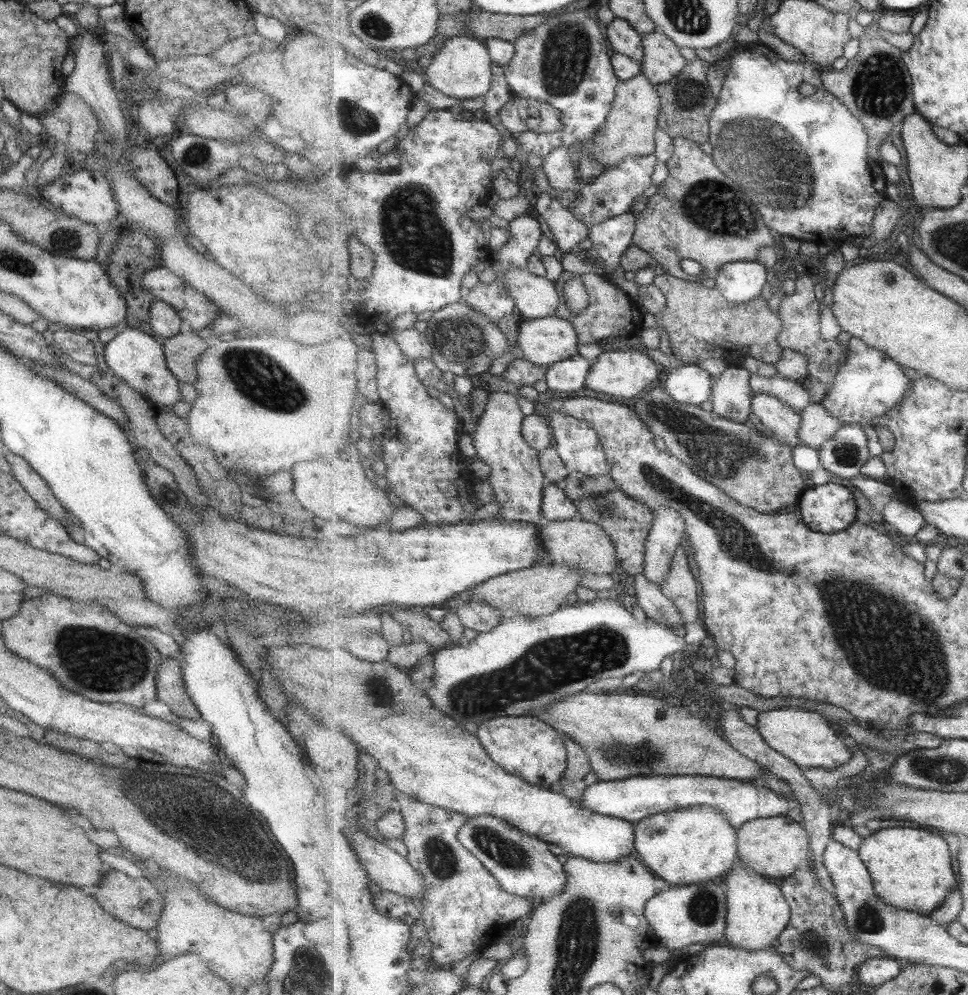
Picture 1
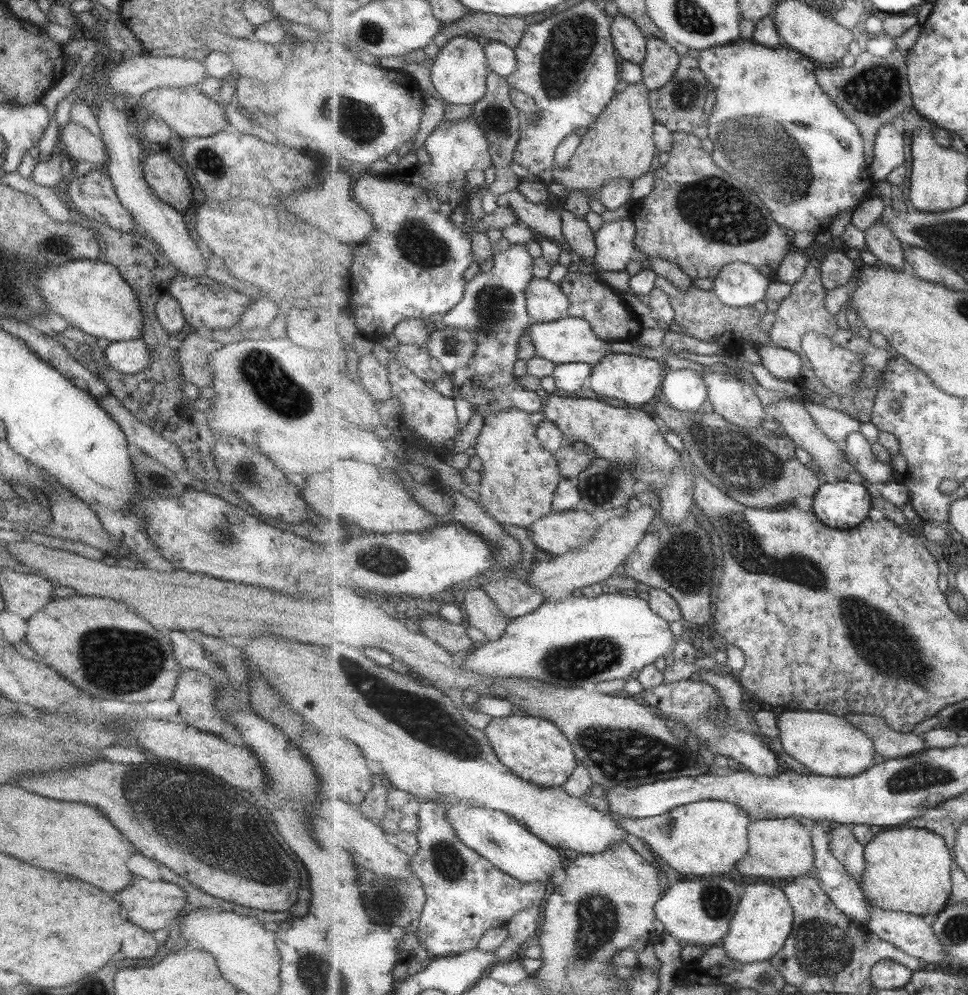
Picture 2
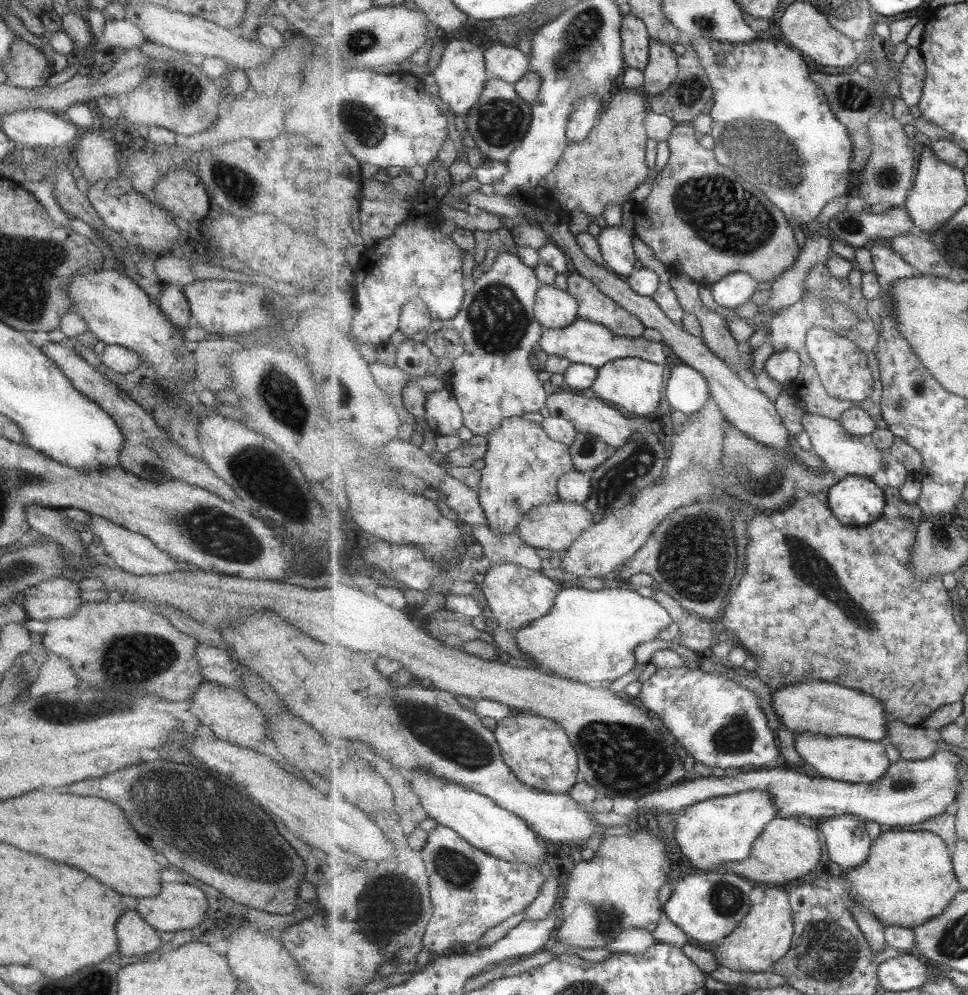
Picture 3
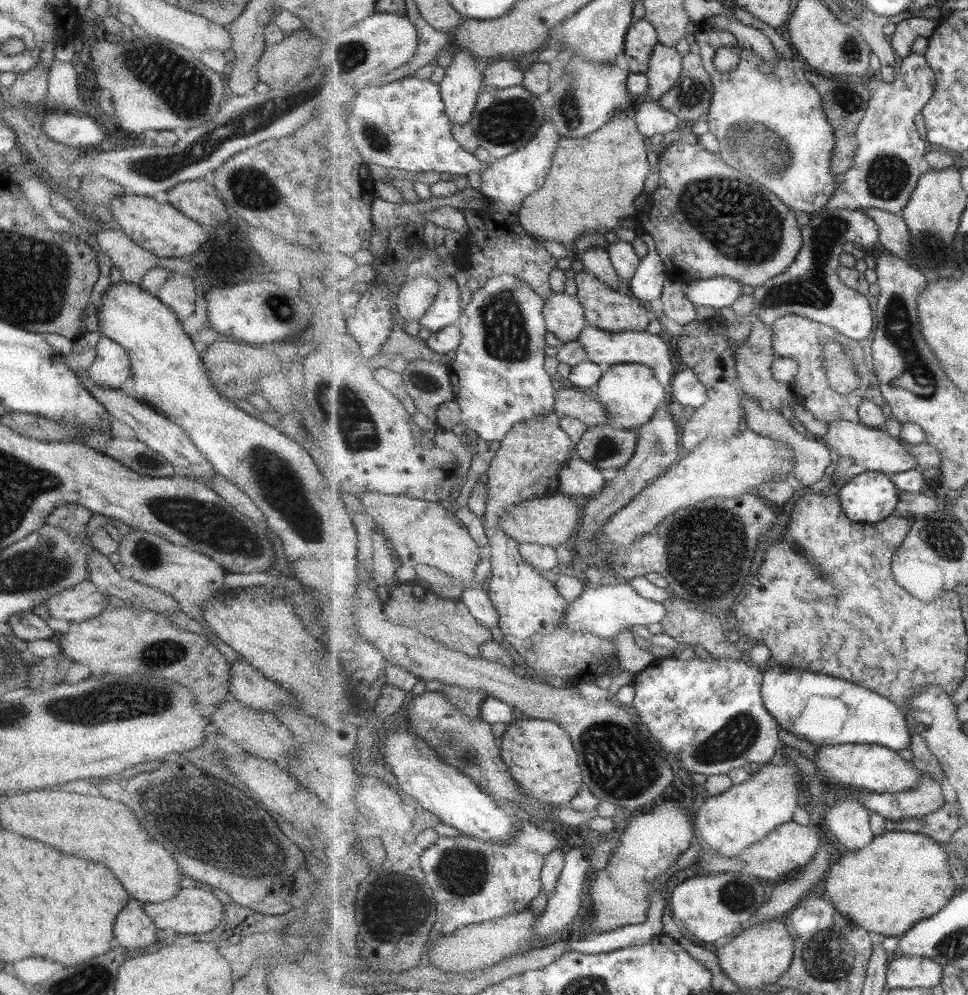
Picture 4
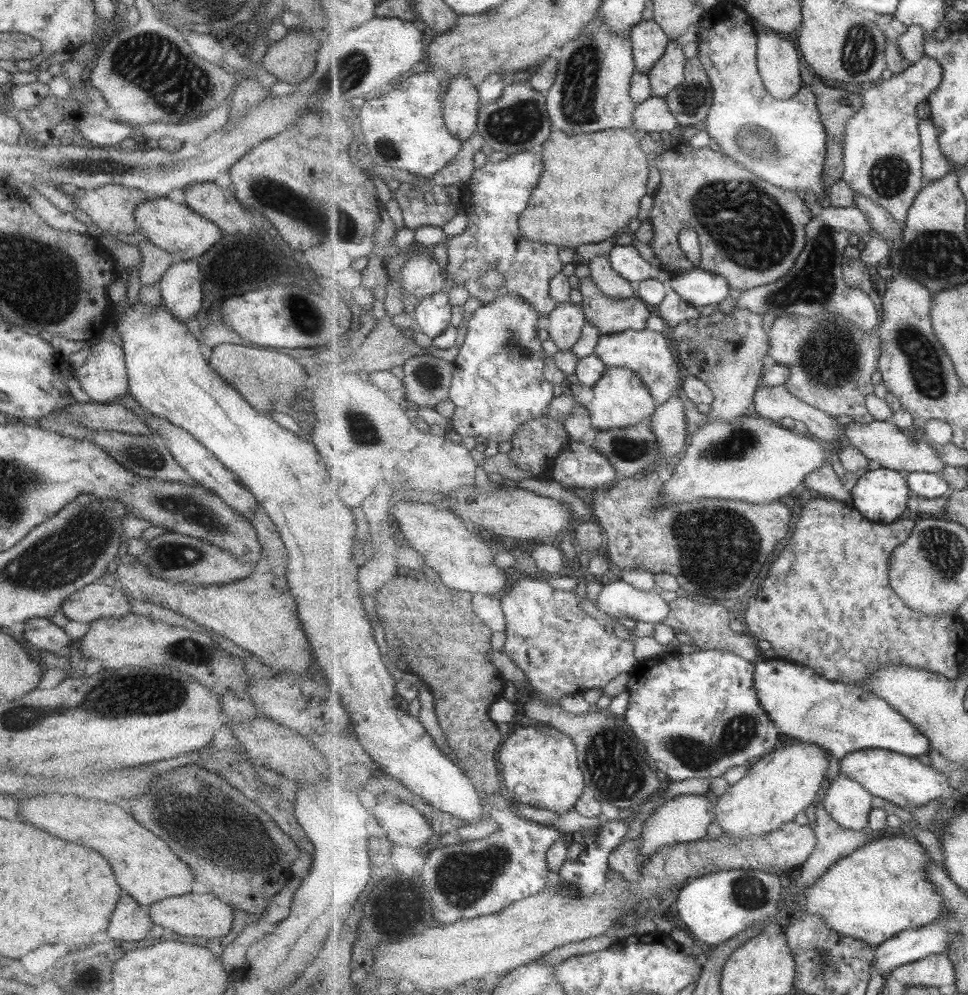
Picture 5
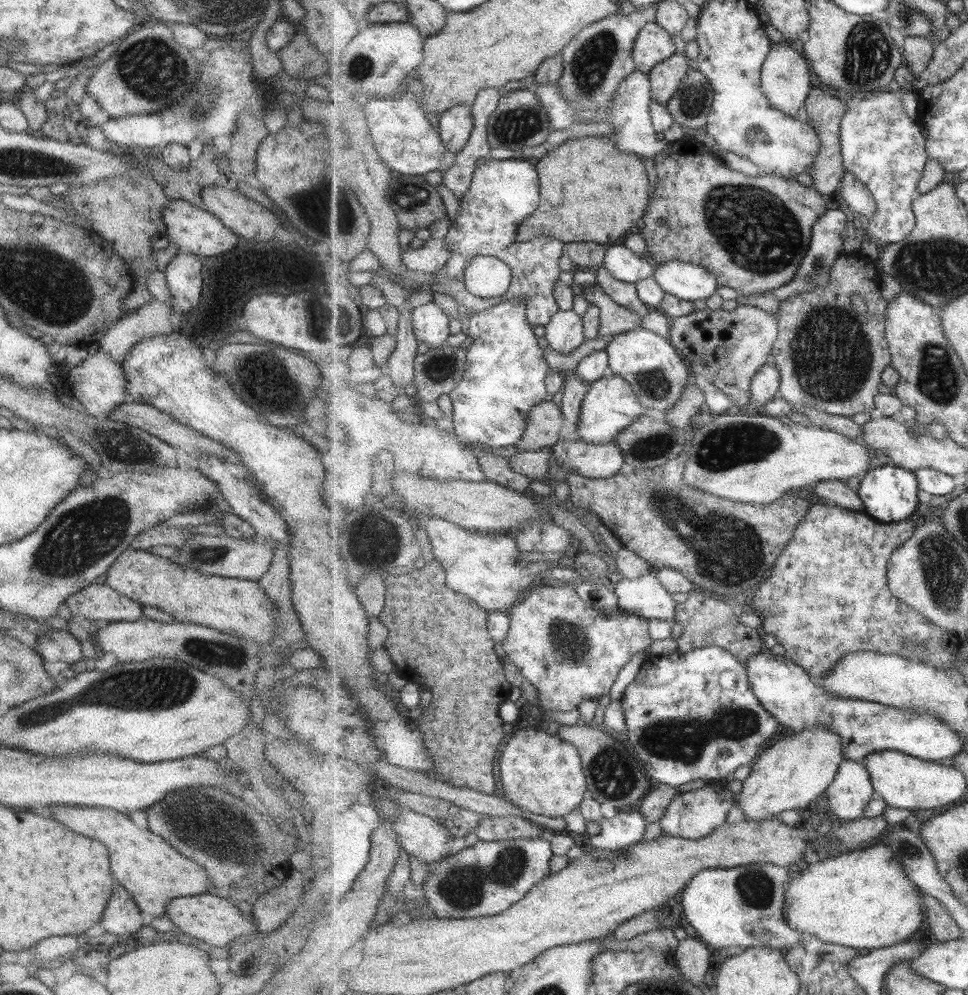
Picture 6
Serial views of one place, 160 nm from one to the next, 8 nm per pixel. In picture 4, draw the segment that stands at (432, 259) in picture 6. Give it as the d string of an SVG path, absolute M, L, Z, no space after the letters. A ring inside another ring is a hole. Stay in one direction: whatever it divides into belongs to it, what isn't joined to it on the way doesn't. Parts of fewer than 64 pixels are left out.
M418 274L402 286L397 298L397 311L402 322L421 320L433 306L441 283L428 274Z

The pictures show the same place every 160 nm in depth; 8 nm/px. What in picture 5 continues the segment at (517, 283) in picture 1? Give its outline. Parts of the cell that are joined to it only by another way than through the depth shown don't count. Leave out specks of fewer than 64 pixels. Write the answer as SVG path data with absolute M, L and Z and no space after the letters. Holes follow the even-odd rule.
M560 302L555 310L547 316L547 329L550 340L559 350L571 350L582 337L588 318L583 306L575 303Z

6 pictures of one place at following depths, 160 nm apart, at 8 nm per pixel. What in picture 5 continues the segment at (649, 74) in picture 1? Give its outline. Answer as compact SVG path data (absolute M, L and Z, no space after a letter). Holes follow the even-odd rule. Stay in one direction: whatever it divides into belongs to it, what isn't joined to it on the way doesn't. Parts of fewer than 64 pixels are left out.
M671 41L665 49L665 54L648 76L652 82L652 96L666 98L671 91L674 91L683 81L687 56L683 54L683 48L675 41Z

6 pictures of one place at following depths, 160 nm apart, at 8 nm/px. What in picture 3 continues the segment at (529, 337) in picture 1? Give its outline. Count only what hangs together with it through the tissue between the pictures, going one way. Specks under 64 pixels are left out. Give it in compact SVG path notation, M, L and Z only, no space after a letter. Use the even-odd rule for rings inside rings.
M577 319L573 324L560 329L544 328L539 347L548 356L564 356L568 358L572 364L588 364L600 369L608 362L620 358L642 358L649 362L656 362L664 365L667 356L665 356L665 343L653 342L646 338L628 336L619 336L615 334L609 327L603 326L601 323L590 321L589 319Z

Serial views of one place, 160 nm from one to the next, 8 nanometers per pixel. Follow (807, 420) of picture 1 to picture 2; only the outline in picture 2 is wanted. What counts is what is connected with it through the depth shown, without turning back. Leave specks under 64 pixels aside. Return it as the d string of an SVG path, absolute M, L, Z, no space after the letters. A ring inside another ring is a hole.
M804 401L804 405L814 418L816 427L833 442L844 445L849 434L861 428L861 421L852 416L848 410L832 409L809 401Z

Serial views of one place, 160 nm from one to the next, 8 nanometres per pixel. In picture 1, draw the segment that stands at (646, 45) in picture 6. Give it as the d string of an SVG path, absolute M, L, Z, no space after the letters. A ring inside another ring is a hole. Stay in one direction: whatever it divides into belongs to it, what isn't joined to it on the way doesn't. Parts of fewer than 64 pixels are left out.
M615 18L605 28L605 34L613 51L627 55L629 59L632 59L641 66L643 65L643 36L627 20Z

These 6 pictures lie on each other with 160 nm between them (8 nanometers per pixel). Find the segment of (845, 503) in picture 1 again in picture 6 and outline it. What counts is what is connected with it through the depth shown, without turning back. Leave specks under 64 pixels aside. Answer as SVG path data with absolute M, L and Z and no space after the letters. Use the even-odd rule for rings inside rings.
M888 464L875 468L861 478L858 494L865 503L866 515L883 523L897 523L908 520L912 514L919 513L919 484L911 470Z

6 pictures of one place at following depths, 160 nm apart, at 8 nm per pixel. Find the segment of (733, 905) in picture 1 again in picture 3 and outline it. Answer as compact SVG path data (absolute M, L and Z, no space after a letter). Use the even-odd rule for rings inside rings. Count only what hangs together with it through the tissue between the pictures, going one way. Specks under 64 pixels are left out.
M775 886L771 889L760 890L757 897L761 902L751 907L740 925L725 938L714 954L718 965L727 967L731 971L744 973L764 972L767 968L774 968L777 961L785 958L793 946L797 930L794 925L792 903L784 888Z

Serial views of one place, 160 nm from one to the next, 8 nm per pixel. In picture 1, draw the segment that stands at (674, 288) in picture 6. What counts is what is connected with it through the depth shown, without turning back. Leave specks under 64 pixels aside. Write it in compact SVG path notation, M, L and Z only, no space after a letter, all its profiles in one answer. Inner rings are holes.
M759 261L730 262L715 278L715 286L731 302L748 303L767 295L767 271Z

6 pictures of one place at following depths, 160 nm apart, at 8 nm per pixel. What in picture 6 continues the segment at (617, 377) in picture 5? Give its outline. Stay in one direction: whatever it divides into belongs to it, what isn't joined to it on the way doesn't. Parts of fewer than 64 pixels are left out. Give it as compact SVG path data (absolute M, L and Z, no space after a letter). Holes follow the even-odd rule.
M609 373L589 387L582 406L580 424L577 426L579 440L589 444L614 442L628 426L631 426L641 415L645 415L646 409L633 385L626 378Z

